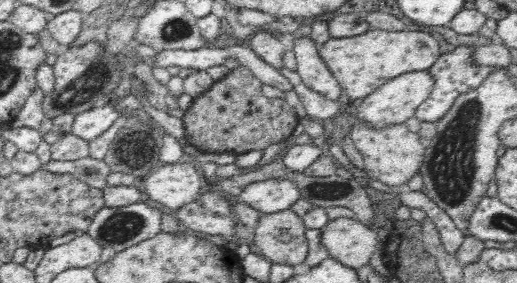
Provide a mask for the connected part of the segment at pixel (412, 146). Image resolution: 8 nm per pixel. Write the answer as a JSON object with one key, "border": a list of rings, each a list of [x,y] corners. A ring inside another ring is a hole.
{"border":[[[359,121],[353,125],[350,137],[364,157],[366,169],[374,179],[395,188],[406,189],[408,181],[419,173],[425,147],[420,142],[420,133],[408,130],[406,123],[374,130]]]}

